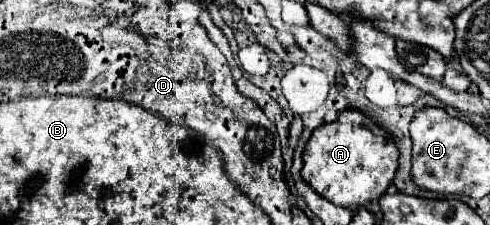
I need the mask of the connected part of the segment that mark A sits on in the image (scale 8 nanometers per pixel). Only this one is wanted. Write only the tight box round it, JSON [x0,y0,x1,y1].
[301,109,399,209]

